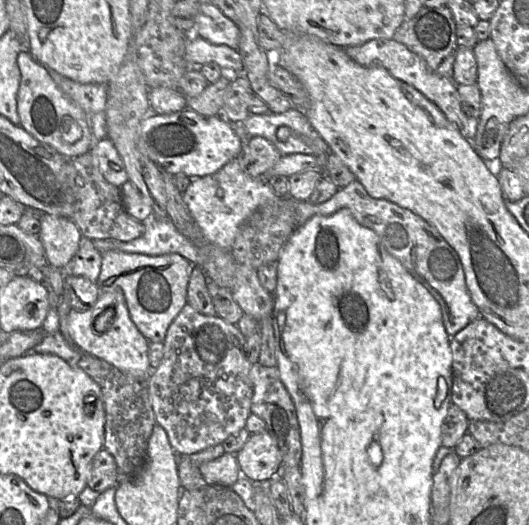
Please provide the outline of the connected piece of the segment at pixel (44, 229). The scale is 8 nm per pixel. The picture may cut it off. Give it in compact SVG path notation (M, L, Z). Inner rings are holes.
M43 213L39 221L38 237L48 264L65 271L79 249L80 230L70 218Z

